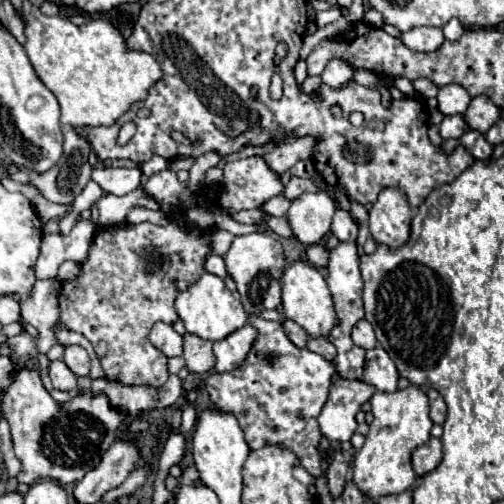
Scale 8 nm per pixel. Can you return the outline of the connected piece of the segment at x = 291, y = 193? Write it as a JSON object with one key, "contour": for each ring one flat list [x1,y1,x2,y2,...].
{"contour":[[292,178,292,180,286,184,284,196,290,198,290,200,294,200,294,198,298,198,302,192,306,192,306,190,314,192,314,190,318,190,318,188,316,188,316,184,314,184,310,178]]}

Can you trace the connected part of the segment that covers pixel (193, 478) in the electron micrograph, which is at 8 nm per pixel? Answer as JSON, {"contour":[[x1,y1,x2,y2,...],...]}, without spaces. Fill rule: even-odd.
{"contour":[[190,464,190,466,186,466,182,470,182,476,178,478,178,484,180,486,184,486,184,484,200,484,200,476,198,476,198,470,196,470,194,464]]}

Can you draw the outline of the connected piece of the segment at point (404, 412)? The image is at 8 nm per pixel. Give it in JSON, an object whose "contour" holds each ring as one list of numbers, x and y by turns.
{"contour":[[408,386,392,394,376,392,370,398,370,404,374,420,362,450,356,454,352,482,364,496,376,500,386,494,404,492,414,484,416,474,412,470,412,452,430,440,432,420,428,416,428,396,418,386]]}

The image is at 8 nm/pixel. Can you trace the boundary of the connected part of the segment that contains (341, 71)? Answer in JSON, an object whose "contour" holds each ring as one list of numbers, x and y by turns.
{"contour":[[330,60,330,64,326,66,326,70,322,74,322,82,332,86,334,90,342,90,348,82,352,82,352,74,354,74,354,68,348,66,348,62]]}

